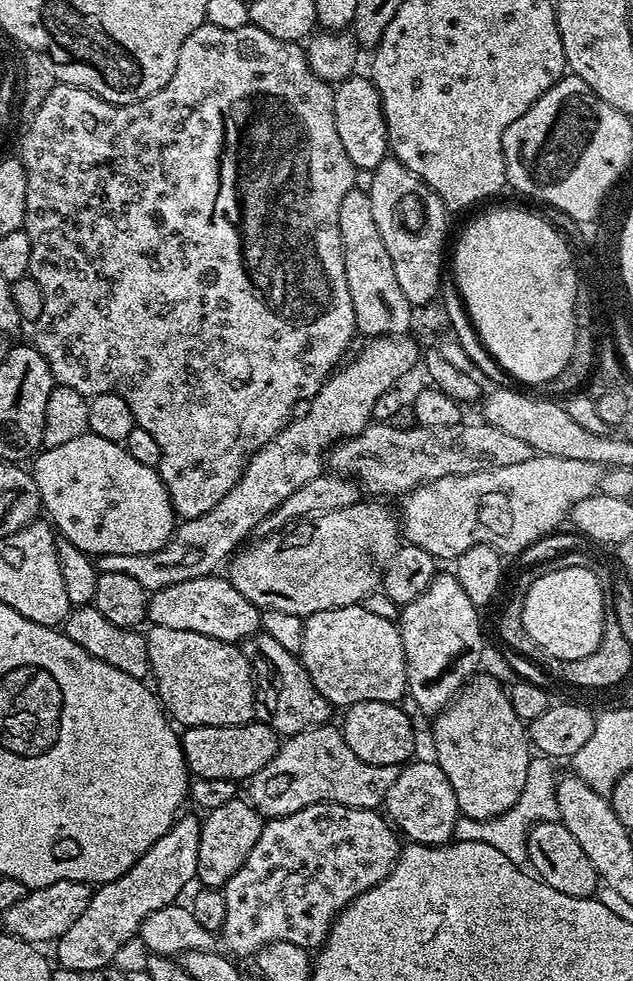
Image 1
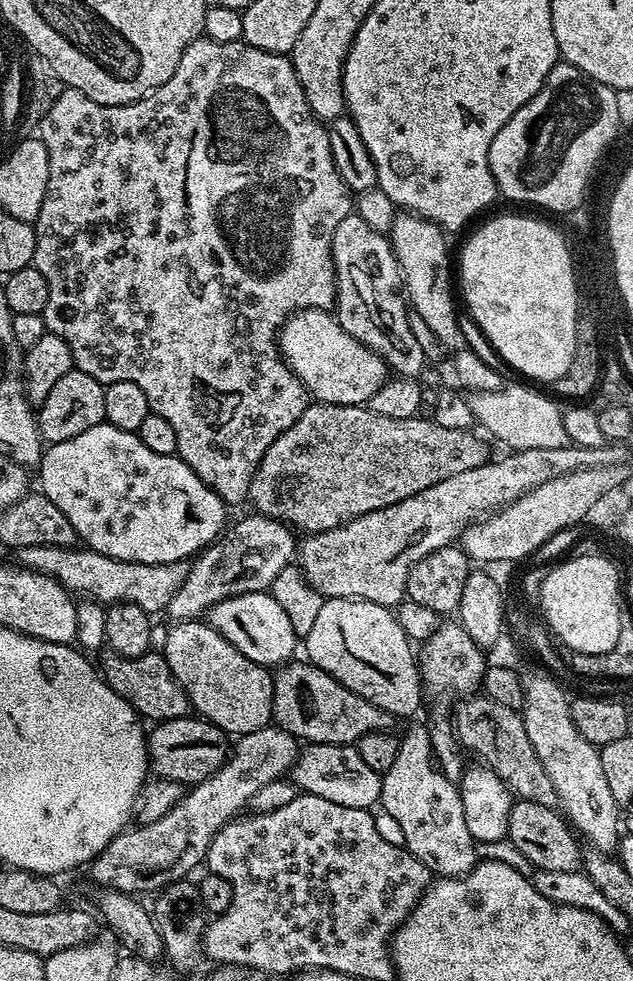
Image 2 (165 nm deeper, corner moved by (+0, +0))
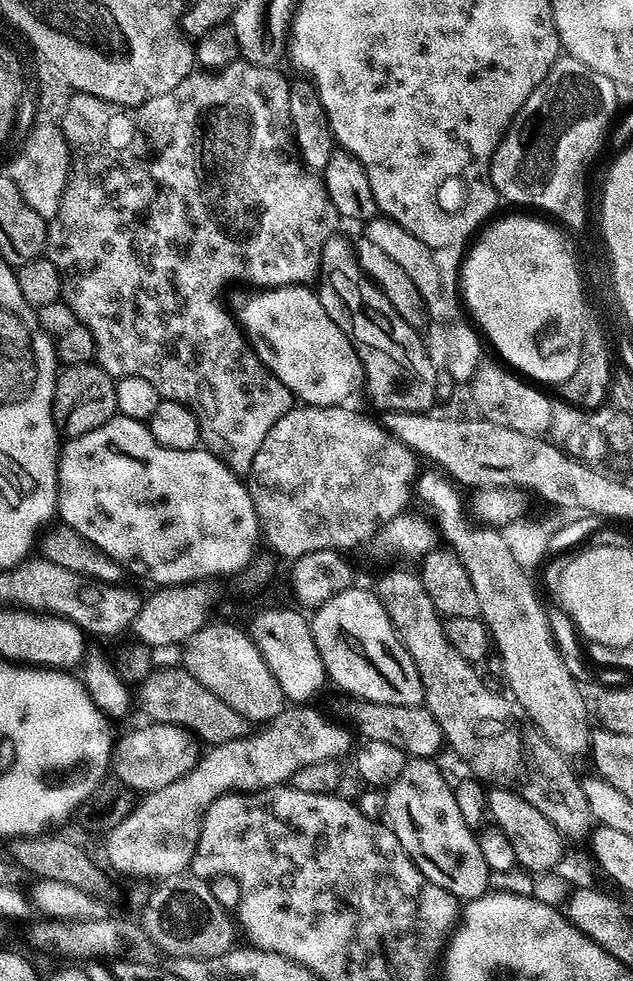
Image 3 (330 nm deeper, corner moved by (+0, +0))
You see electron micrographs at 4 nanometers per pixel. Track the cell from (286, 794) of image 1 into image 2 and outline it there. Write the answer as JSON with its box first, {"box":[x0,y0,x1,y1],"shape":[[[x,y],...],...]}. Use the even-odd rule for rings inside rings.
{"box":[290,743,383,810],"shape":[[[305,743],[290,769],[290,779],[301,793],[321,796],[326,802],[338,802],[338,806],[372,810],[380,803],[383,777],[362,762],[362,754],[351,744]]]}

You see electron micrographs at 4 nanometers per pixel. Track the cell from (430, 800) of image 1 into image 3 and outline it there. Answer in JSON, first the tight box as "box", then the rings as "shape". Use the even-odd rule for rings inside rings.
{"box":[383,759,490,902],"shape":[[[409,759],[404,765],[402,774],[394,778],[394,782],[388,785],[384,792],[385,810],[383,819],[387,827],[392,829],[393,834],[402,842],[402,850],[406,850],[408,857],[442,890],[446,890],[450,895],[455,896],[457,901],[467,902],[484,895],[489,891],[488,876],[490,869],[486,858],[482,858],[482,850],[477,833],[468,825],[466,818],[462,818],[462,813],[458,811],[458,802],[453,785],[448,784],[446,777],[440,773],[440,768],[436,765],[435,759]]]}

